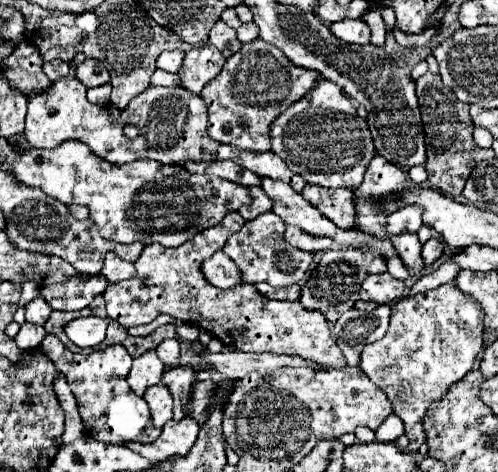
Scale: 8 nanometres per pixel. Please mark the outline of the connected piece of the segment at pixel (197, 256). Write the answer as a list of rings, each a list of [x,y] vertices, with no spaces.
[[[229,212],[215,228],[197,232],[179,248],[163,248],[159,244],[145,246],[135,262],[137,276],[121,282],[119,290],[113,290],[113,284],[105,290],[107,316],[125,328],[131,328],[149,324],[159,314],[169,314],[177,320],[201,326],[235,350],[253,354],[295,354],[323,368],[347,366],[343,352],[339,352],[339,346],[329,332],[325,316],[319,310],[305,310],[299,302],[265,300],[251,284],[241,282],[229,290],[219,290],[205,280],[201,272],[203,260],[219,252],[227,242],[227,234],[240,230],[245,222],[239,212]]]

